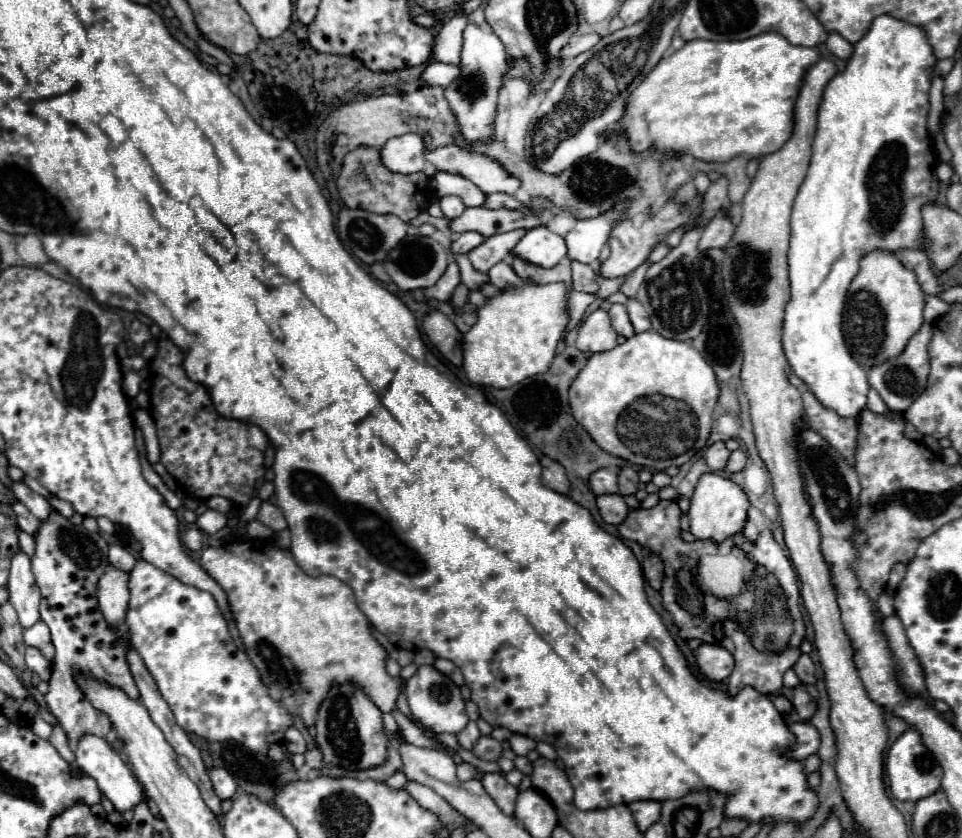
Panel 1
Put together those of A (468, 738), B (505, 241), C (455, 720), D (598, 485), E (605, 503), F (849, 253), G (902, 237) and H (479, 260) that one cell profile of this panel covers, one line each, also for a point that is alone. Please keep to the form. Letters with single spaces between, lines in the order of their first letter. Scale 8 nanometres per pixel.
A
B H
C
D
E
F G

